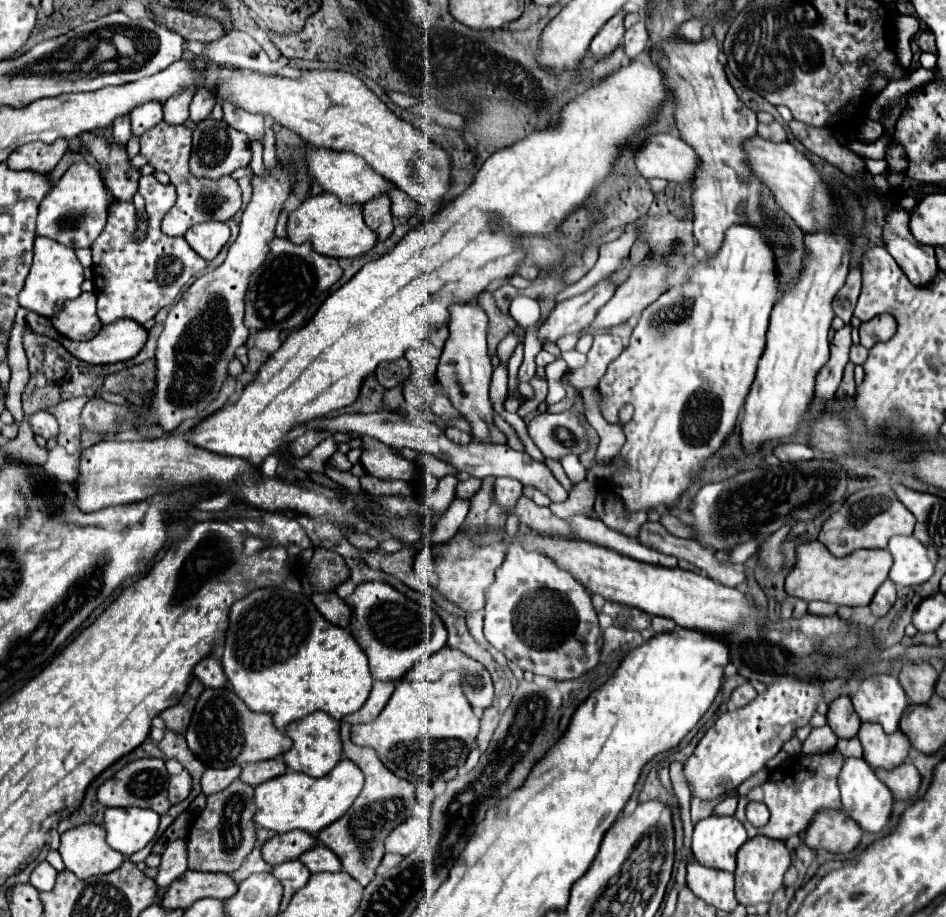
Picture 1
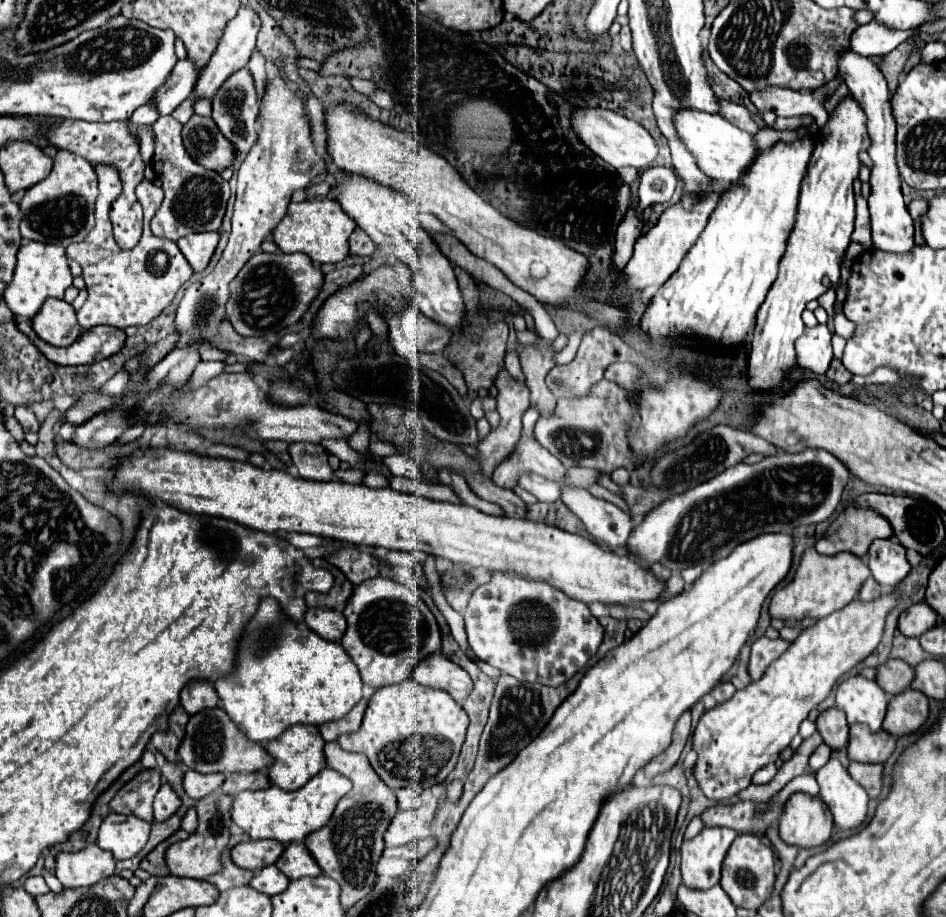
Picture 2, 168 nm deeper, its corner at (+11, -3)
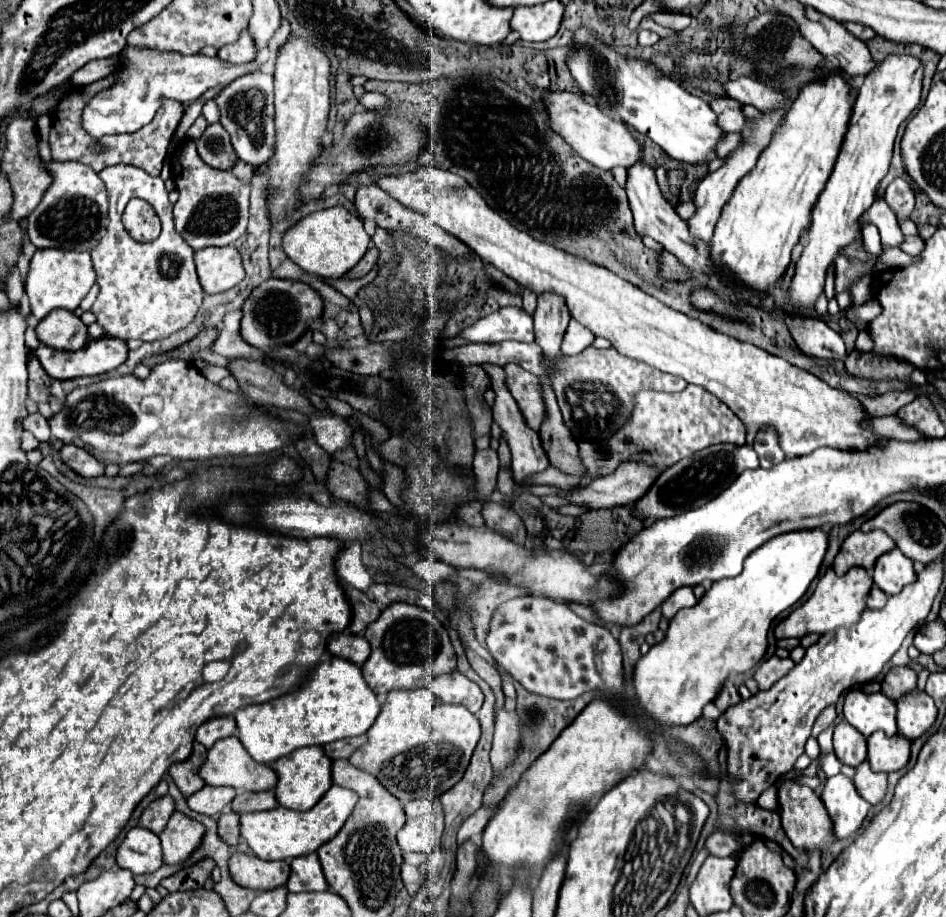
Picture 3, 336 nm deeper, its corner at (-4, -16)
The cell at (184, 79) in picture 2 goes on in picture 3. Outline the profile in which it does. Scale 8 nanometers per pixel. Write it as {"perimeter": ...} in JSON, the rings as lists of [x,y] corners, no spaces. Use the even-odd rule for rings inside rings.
{"perimeter":[[[247,30],[241,32],[239,40],[235,44],[229,44],[229,46],[223,46],[219,52],[217,52],[219,60],[227,60],[231,64],[247,64],[255,58],[255,48],[253,48],[253,40],[249,36]]]}

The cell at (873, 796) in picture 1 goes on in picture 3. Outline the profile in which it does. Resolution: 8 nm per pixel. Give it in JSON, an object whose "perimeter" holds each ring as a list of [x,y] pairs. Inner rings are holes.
{"perimeter":[[[843,774],[827,780],[821,800],[833,820],[833,834],[837,838],[849,838],[857,832],[871,810],[871,804],[859,796],[853,780]]]}

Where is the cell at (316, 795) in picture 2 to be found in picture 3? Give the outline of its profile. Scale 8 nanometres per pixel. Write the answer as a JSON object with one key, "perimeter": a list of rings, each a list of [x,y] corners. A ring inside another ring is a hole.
{"perimeter":[[[333,784],[327,794],[307,812],[297,812],[279,806],[273,810],[241,814],[241,836],[261,860],[293,860],[297,856],[311,854],[325,842],[329,842],[341,830],[341,826],[353,812],[357,800],[359,796],[353,790]]]}

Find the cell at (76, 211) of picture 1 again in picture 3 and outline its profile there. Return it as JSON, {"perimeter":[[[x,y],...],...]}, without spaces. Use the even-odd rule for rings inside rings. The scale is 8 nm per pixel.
{"perimeter":[[[55,162],[47,166],[49,172],[53,174],[53,184],[45,192],[41,204],[29,214],[29,226],[27,226],[27,236],[37,248],[63,248],[63,250],[77,250],[77,252],[89,252],[99,244],[101,236],[107,232],[107,190],[99,174],[95,174],[93,168],[81,164],[81,162]]]}

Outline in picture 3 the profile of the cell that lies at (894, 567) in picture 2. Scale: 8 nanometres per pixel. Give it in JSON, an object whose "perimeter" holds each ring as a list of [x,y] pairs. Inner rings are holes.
{"perimeter":[[[893,548],[877,560],[873,580],[887,596],[899,594],[907,584],[913,584],[917,580],[913,560],[903,556],[897,548]]]}

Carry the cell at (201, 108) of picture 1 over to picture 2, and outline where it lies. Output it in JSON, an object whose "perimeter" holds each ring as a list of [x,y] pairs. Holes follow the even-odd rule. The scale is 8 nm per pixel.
{"perimeter":[[[242,5],[238,15],[226,25],[224,29],[224,35],[212,55],[212,59],[208,61],[208,65],[200,71],[200,79],[196,83],[196,89],[194,89],[194,95],[196,97],[212,97],[220,83],[224,83],[224,79],[228,79],[228,75],[232,75],[234,71],[238,71],[240,67],[246,67],[248,65],[248,59],[252,55],[252,51],[256,49],[256,35],[260,31],[260,17],[256,15],[256,11],[248,5]]]}

